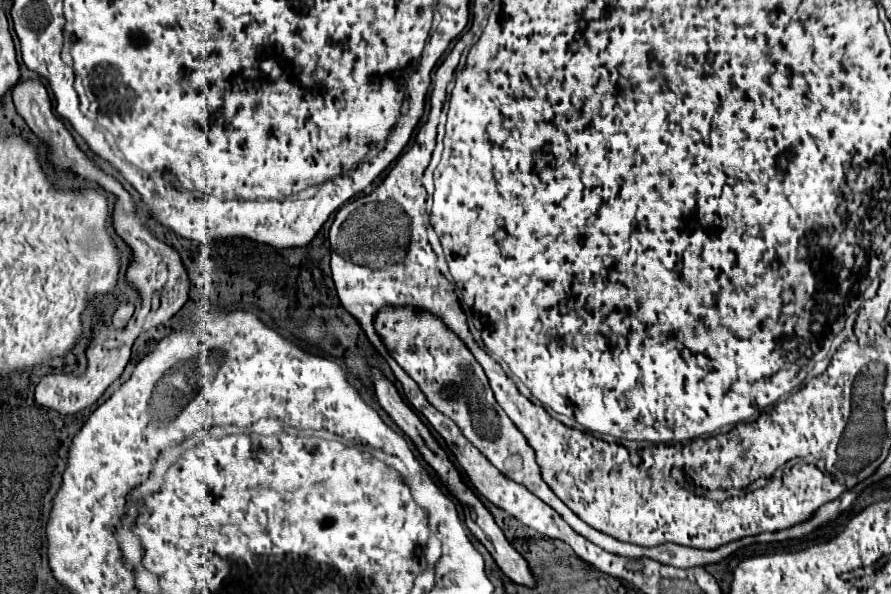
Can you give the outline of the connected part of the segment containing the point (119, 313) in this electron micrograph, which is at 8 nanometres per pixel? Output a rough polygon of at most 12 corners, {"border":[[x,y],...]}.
{"border":[[118,304],[112,324],[124,328],[132,318],[134,304]]}

